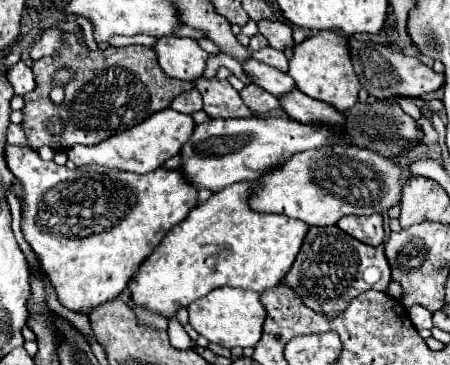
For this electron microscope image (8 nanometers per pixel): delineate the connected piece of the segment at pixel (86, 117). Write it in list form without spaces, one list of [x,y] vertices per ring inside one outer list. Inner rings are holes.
[[[69,39],[67,47],[55,57],[35,61],[33,73],[37,89],[23,97],[25,107],[21,109],[21,129],[27,135],[27,145],[35,151],[45,145],[55,151],[67,151],[75,145],[97,145],[107,137],[141,123],[143,119],[151,117],[151,113],[169,107],[173,97],[193,89],[193,83],[167,77],[159,69],[157,53],[143,45],[91,51],[79,45],[75,39]],[[59,69],[73,71],[73,79],[61,85],[65,91],[65,101],[55,105],[49,93],[55,87],[53,75]]]

